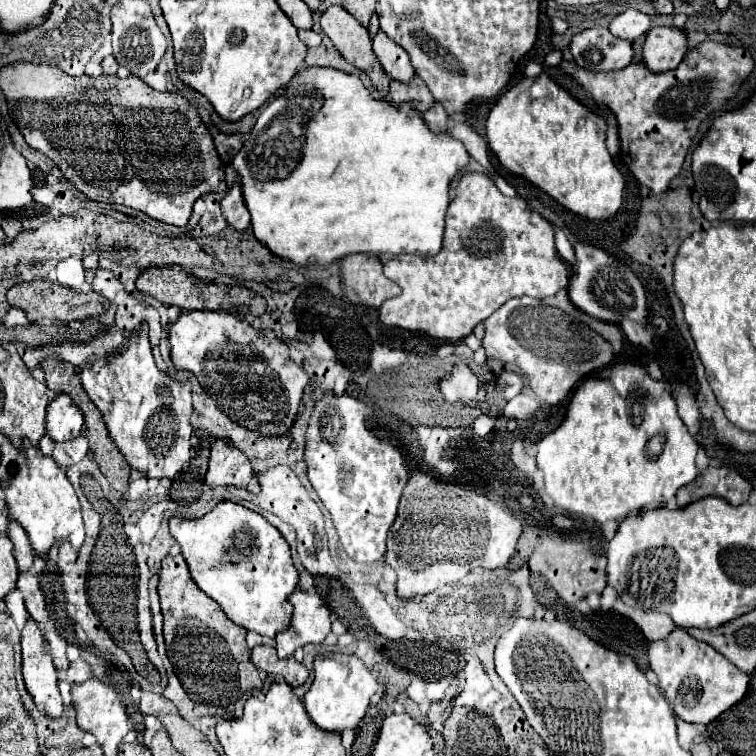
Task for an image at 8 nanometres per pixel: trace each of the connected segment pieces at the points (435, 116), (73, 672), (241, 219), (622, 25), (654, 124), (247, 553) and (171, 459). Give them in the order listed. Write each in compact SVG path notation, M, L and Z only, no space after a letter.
M435 103L427 113L423 113L423 121L433 133L447 131L447 115L443 113L443 107L439 103Z
M83 659L71 663L69 669L59 671L59 679L69 681L69 683L77 683L77 685L83 683L83 681L87 681L87 679L91 679L91 677L93 677L93 671L91 671L91 667Z
M235 183L227 195L223 197L221 201L221 211L223 211L223 217L227 219L227 223L237 229L237 231L243 231L249 227L249 211L247 207L243 205L243 195L241 195L241 189L239 189L239 183Z
M627 9L623 11L621 15L617 15L611 25L609 25L609 31L619 37L619 39L625 39L625 41L635 41L639 39L641 35L645 35L647 31L651 29L651 19L649 15L637 11L637 9Z
M703 41L685 53L677 69L663 73L651 73L643 63L631 63L625 69L611 73L591 73L579 67L573 73L567 69L567 61L561 61L561 69L573 75L595 101L607 105L615 113L623 161L639 183L659 195L667 191L669 181L681 171L699 125L727 99L737 95L741 81L753 69L753 57L743 47Z
M223 501L195 521L173 517L169 529L181 545L197 587L215 599L233 623L267 637L289 627L293 607L287 599L297 589L299 573L293 567L289 543L259 513Z
M141 325L135 333L129 337L129 349L117 351L115 357L111 357L111 365L87 365L81 369L81 383L85 393L91 397L91 401L97 405L97 409L103 415L103 421L107 425L107 431L115 445L119 447L121 455L129 463L131 469L139 471L145 477L151 479L173 479L183 465L191 459L191 423L189 417L193 413L193 401L191 401L191 385L187 381L175 381L167 373L161 373L155 365L149 337L147 337L147 325Z

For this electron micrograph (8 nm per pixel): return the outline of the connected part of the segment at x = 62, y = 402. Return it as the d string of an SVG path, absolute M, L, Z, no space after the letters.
M57 395L47 407L47 435L53 441L71 441L83 429L83 415L67 395Z

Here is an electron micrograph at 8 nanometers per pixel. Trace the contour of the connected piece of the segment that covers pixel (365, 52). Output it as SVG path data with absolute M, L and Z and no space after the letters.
M333 5L323 11L321 21L319 21L323 33L333 41L335 49L355 67L363 69L375 91L379 93L381 99L387 97L389 93L389 77L385 75L383 67L379 65L373 47L371 47L371 37L367 29L343 7Z

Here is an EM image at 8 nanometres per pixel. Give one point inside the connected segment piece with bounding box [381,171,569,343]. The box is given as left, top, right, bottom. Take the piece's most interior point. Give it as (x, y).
(495, 248)

